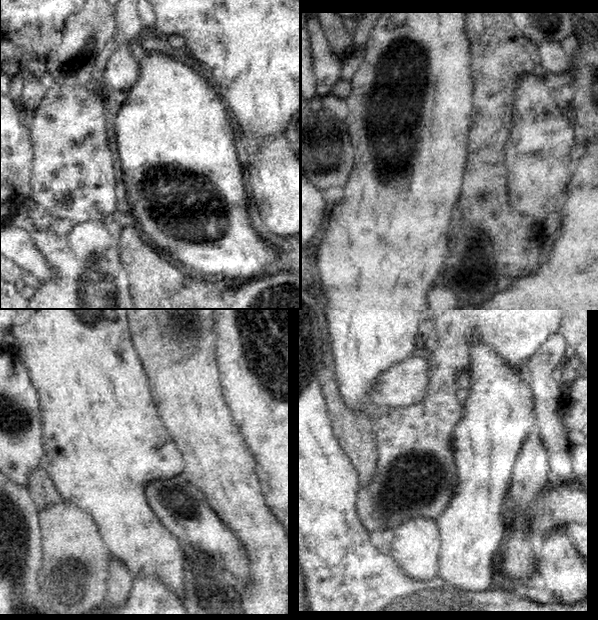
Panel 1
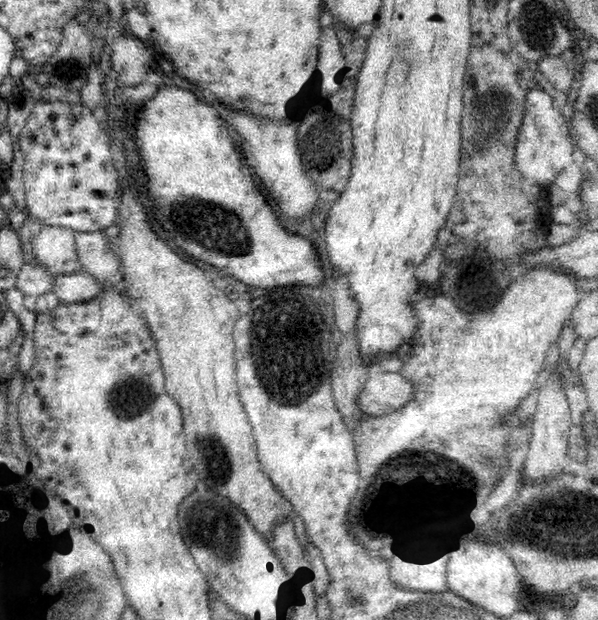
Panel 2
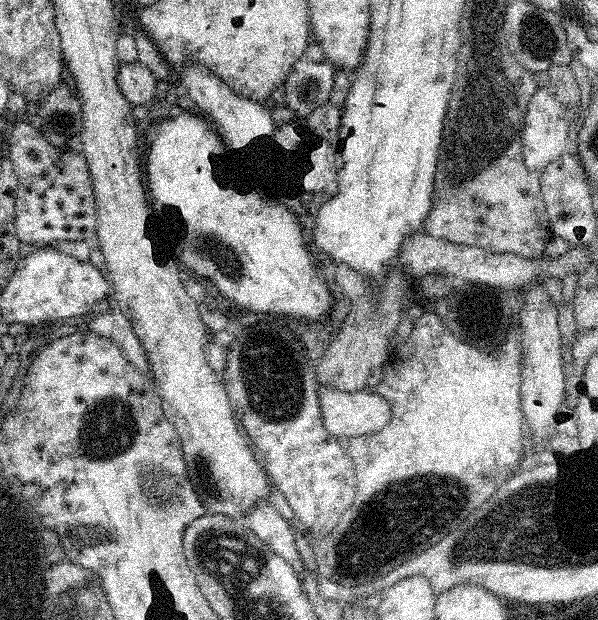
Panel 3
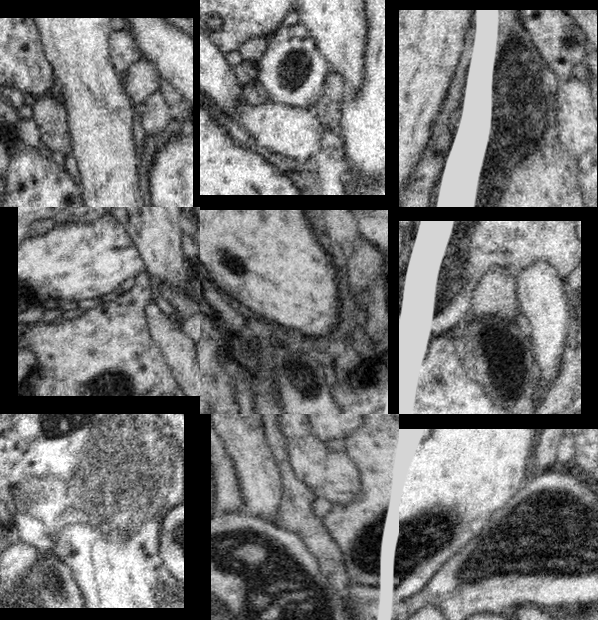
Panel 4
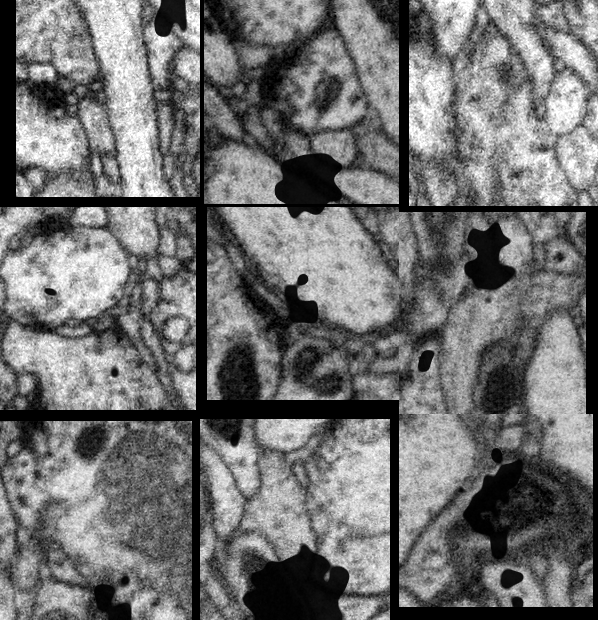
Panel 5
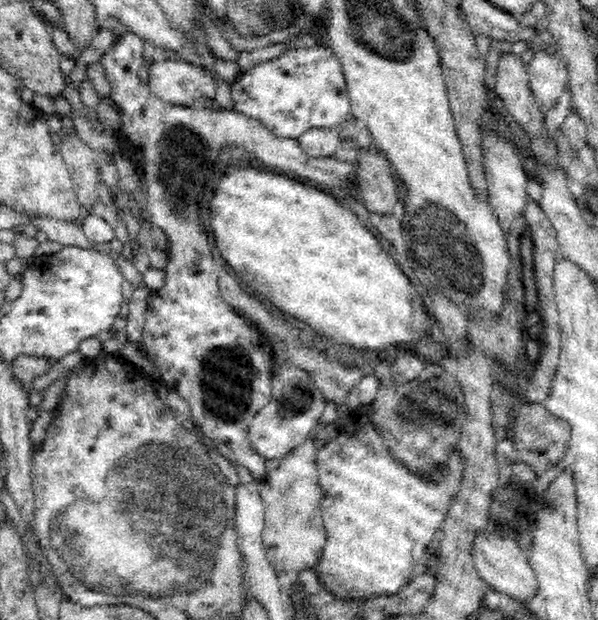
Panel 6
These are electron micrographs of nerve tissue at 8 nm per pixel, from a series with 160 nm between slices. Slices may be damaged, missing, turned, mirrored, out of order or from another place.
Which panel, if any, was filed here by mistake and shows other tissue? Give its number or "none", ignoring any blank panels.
none

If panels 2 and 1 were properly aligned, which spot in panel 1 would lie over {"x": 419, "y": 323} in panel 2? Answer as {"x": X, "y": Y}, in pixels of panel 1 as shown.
{"x": 410, "y": 312}

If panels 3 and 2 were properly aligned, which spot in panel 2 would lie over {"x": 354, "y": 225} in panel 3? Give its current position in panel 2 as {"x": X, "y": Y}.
{"x": 370, "y": 220}

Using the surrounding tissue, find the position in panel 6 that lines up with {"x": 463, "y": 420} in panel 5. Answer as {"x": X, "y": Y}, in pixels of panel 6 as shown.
{"x": 476, "y": 427}

